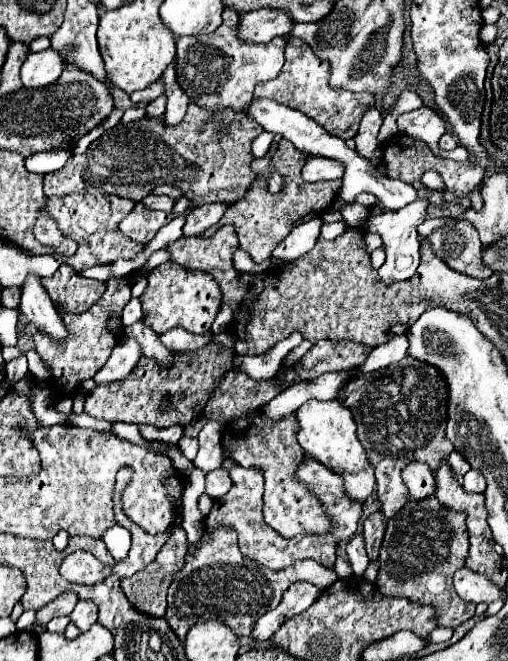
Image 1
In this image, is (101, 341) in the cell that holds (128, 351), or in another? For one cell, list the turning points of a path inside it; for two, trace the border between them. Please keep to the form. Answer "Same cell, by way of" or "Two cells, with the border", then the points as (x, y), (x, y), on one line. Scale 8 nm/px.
Two cells, with the border (92, 379), (92, 376), (110, 359), (113, 349), (119, 342), (119, 338)

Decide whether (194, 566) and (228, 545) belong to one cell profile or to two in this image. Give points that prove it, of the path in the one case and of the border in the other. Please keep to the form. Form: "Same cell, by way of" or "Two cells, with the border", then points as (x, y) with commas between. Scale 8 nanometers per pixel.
Same cell, by way of (210, 550)

